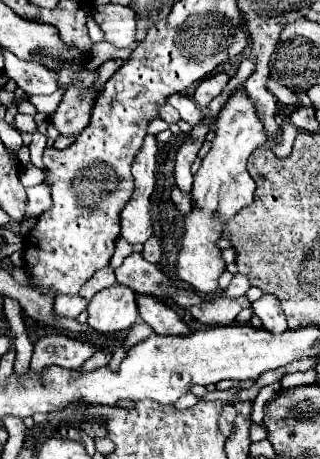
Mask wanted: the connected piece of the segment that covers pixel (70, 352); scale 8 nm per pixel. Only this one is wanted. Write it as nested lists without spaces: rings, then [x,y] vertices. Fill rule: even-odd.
[[[50,333],[34,345],[30,367],[38,371],[44,365],[64,365],[66,369],[80,369],[84,361],[94,355],[94,351],[98,351],[98,347],[88,341],[78,341],[62,333]]]

